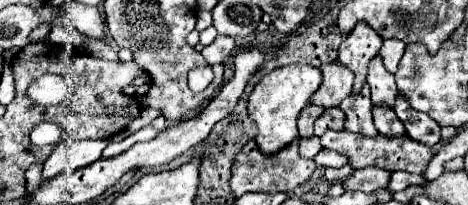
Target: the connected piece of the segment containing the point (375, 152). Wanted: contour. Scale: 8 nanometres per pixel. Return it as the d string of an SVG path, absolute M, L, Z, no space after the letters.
M328 129L322 135L322 147L324 149L334 149L334 151L346 155L354 169L374 165L374 167L380 167L380 169L386 169L386 171L412 171L412 173L420 173L420 175L428 169L428 163L434 157L434 151L428 145L424 145L424 143L420 143L420 141L408 137L408 135L400 135L400 137L388 137L388 135L364 137L360 133L350 133L346 129L342 129L342 131Z

